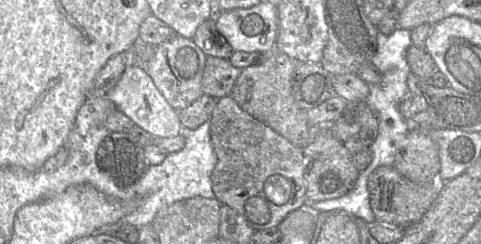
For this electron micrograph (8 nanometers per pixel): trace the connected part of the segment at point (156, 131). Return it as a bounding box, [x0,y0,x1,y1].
[108,66,181,138]

